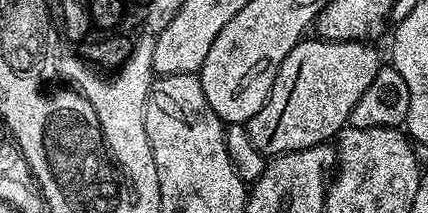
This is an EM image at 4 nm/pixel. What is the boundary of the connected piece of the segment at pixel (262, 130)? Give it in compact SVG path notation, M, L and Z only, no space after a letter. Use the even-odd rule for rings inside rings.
M299 41L282 59L266 103L246 122L254 147L266 155L279 155L331 142L348 125L354 103L382 68L376 47L366 41Z

